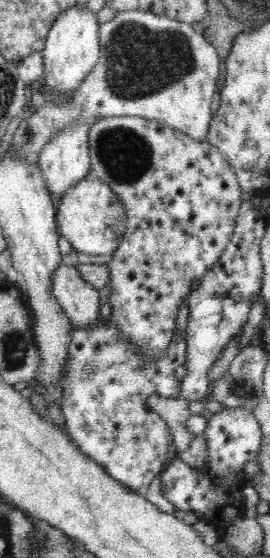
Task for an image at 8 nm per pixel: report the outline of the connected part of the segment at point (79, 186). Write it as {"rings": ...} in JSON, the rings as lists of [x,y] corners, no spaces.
{"rings":[[[90,172],[83,180],[71,185],[71,188],[59,197],[56,220],[58,231],[77,252],[89,256],[111,256],[122,245],[127,233],[127,206],[111,185]]]}

